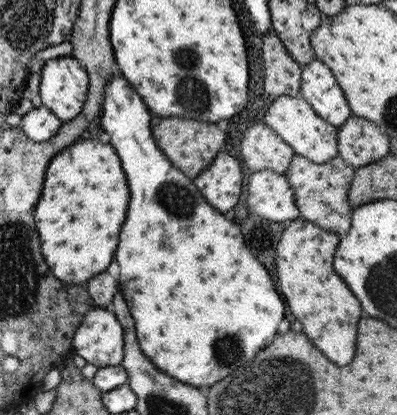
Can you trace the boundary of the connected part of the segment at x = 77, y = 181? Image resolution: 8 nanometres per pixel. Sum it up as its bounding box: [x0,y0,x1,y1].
[34,138,128,284]

